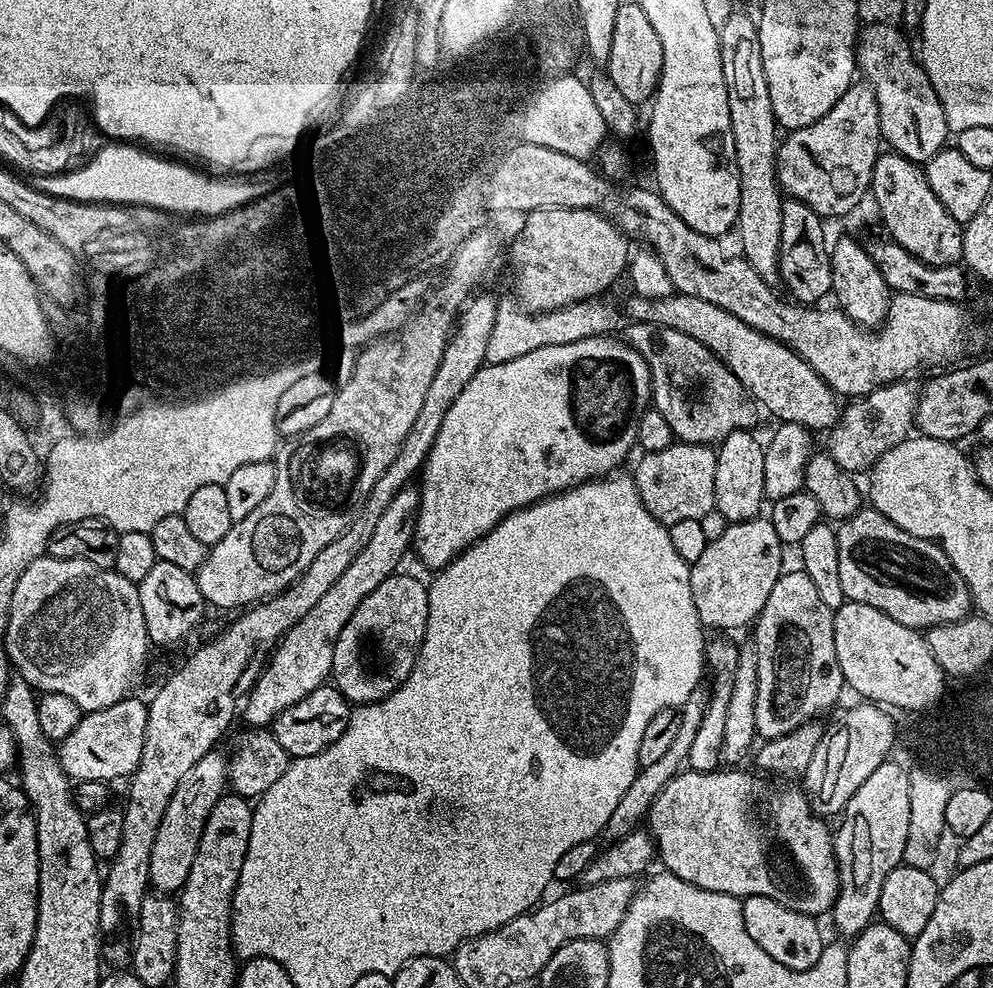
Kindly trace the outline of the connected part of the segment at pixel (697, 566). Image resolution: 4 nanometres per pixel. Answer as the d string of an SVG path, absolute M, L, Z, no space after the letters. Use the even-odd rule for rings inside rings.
M768 518L729 524L722 538L709 540L706 550L702 550L702 558L690 566L690 594L694 594L694 606L705 629L744 628L747 624L749 627L759 616L762 606L766 606L766 598L770 598L770 590L774 590L774 582L778 582L782 574L785 567L784 552L785 545L781 544L778 533Z

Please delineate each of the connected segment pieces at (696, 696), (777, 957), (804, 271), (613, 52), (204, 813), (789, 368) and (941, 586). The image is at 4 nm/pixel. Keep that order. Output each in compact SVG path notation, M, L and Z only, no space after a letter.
M701 686L692 691L690 698L686 698L686 702L679 709L680 725L678 726L678 734L674 734L674 742L666 749L666 754L659 762L654 762L651 766L640 768L637 771L634 782L630 782L630 790L626 790L626 794L622 794L622 799L618 801L618 806L614 806L614 814L610 814L606 829L609 841L620 840L623 836L631 836L639 825L636 823L643 816L645 819L649 815L658 794L662 794L662 790L672 781L673 776L685 767L690 754L690 745L694 742L694 734L697 733L698 726L702 722L702 714L706 714L708 709L709 695L709 689Z
M745 896L742 900L742 918L750 938L754 938L754 942L758 942L758 946L774 958L774 962L782 962L782 966L799 972L808 972L810 966L818 962L826 940L820 937L820 928L816 925L819 923L813 917L790 910L769 896Z
M783 199L782 242L780 243L780 275L783 287L792 291L791 299L804 306L812 306L832 291L832 258L829 245L824 245L822 217L805 203Z
M638 2L621 3L618 18L614 20L614 42L610 42L610 54L606 71L610 82L618 86L618 90L631 104L643 105L651 101L656 88L660 85L662 74L662 42L658 42L658 33L650 18L646 18L646 10Z
M213 750L198 758L190 770L186 770L186 778L178 782L178 790L174 790L174 798L170 798L170 806L166 806L166 814L162 814L162 826L158 826L158 834L154 838L154 851L150 854L149 885L160 894L176 894L184 887L190 874L190 866L194 866L194 854L198 854L198 842L202 838L202 830L206 826L206 818L210 818L210 810L225 795L228 784L229 757Z
M681 292L657 300L647 300L635 294L629 297L624 304L624 312L629 316L629 321L678 330L702 342L702 346L706 346L728 365L738 382L746 386L748 393L758 401L767 415L769 412L770 415L777 416L777 421L801 424L810 430L835 428L842 413L841 401L832 387L788 345L754 330L754 326L742 322L742 318L730 314L730 310L722 310L722 306L714 306L714 302L706 302L702 298Z
M871 506L861 507L849 520L836 528L838 538L838 575L842 581L845 601L862 602L882 610L894 622L917 630L927 630L936 624L949 624L962 620L973 611L972 595L966 582L954 570L950 558L935 540L923 540L890 522L882 513Z

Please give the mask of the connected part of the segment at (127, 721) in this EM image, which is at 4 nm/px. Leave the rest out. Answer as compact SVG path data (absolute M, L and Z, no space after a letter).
M125 698L114 702L114 706L106 706L102 710L86 712L78 726L65 740L59 741L58 755L62 770L73 782L81 780L102 780L111 782L131 777L135 772L138 762L142 758L142 746L146 742L146 722L148 721L148 704L145 701Z

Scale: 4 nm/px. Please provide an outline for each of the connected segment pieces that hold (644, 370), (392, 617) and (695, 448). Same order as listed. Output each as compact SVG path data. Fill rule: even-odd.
M605 334L582 338L578 342L568 342L566 345L542 346L541 349L530 351L513 361L502 362L501 365L485 363L462 386L462 394L454 398L450 410L446 410L446 418L442 418L442 426L438 430L438 438L434 438L434 446L422 465L424 481L418 484L420 489L420 510L416 513L416 534L414 552L420 555L420 560L431 570L445 568L448 563L455 560L464 549L476 543L481 536L486 535L490 529L499 524L505 516L520 508L527 508L529 504L536 504L546 500L558 492L567 492L570 488L577 488L579 484L586 484L590 480L598 480L615 473L616 468L628 456L631 448L637 447L636 435L642 414L652 404L652 375L648 363L637 348L631 343L615 340L615 335Z
M394 574L382 582L382 586L370 590L362 602L358 602L358 610L350 614L350 622L342 626L342 634L338 634L334 646L334 662L332 663L331 683L353 705L373 704L385 700L406 678L410 678L416 656L420 653L422 633L428 617L428 590L425 581L415 580L412 576Z
M673 442L666 450L645 452L636 464L634 479L636 489L650 515L665 526L674 522L683 522L686 518L701 520L704 515L713 511L714 502L714 470L716 469L716 448L707 444L682 444Z

